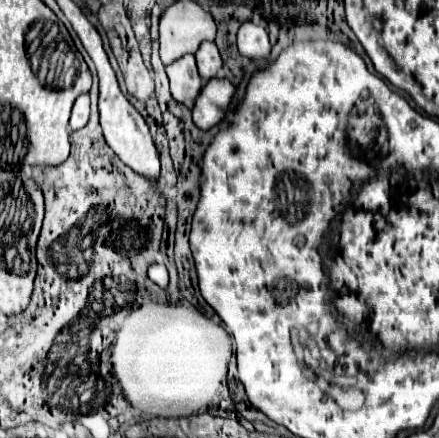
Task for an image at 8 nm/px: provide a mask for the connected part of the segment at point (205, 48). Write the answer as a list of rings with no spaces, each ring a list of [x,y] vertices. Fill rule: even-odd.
[[[202,43],[196,53],[196,63],[198,63],[200,77],[204,81],[210,81],[212,77],[216,77],[222,69],[222,59],[220,59],[218,47],[214,43]]]

